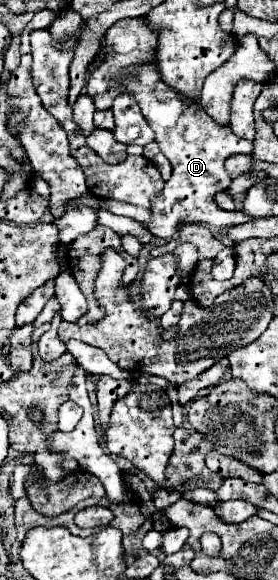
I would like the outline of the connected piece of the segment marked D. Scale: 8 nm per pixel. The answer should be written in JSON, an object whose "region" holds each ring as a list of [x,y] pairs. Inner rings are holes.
{"region":[[[120,19],[116,21],[104,35],[106,49],[110,49],[110,57],[92,71],[86,93],[94,99],[96,109],[110,109],[114,97],[118,93],[134,93],[138,97],[138,105],[142,109],[144,119],[156,133],[156,141],[160,151],[168,157],[172,165],[172,177],[166,181],[162,193],[154,197],[150,211],[152,223],[146,227],[152,235],[168,239],[174,237],[180,225],[186,223],[210,223],[214,227],[226,227],[244,223],[244,217],[196,217],[198,213],[206,211],[204,215],[212,213],[214,209],[214,195],[218,191],[226,191],[230,185],[230,175],[224,169],[226,157],[232,151],[252,151],[252,141],[236,137],[228,127],[220,127],[214,119],[200,107],[184,103],[174,89],[170,89],[162,79],[154,73],[154,65],[150,65],[150,57],[154,57],[154,33],[142,25],[142,19]]]}

